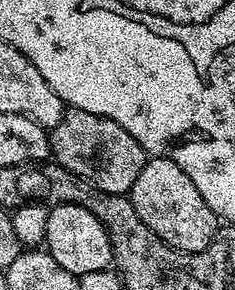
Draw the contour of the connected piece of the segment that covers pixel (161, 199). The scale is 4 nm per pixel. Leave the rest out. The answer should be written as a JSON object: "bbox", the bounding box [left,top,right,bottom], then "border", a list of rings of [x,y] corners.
{"bbox":[127,156,217,252],"border":[[[162,156],[146,159],[143,170],[139,170],[139,178],[135,178],[135,186],[127,195],[135,206],[135,214],[139,214],[149,229],[175,250],[202,252],[217,233],[217,213],[207,206],[207,202],[203,202],[203,194],[199,194],[195,182],[191,182],[191,178],[187,178],[173,160]]]}

